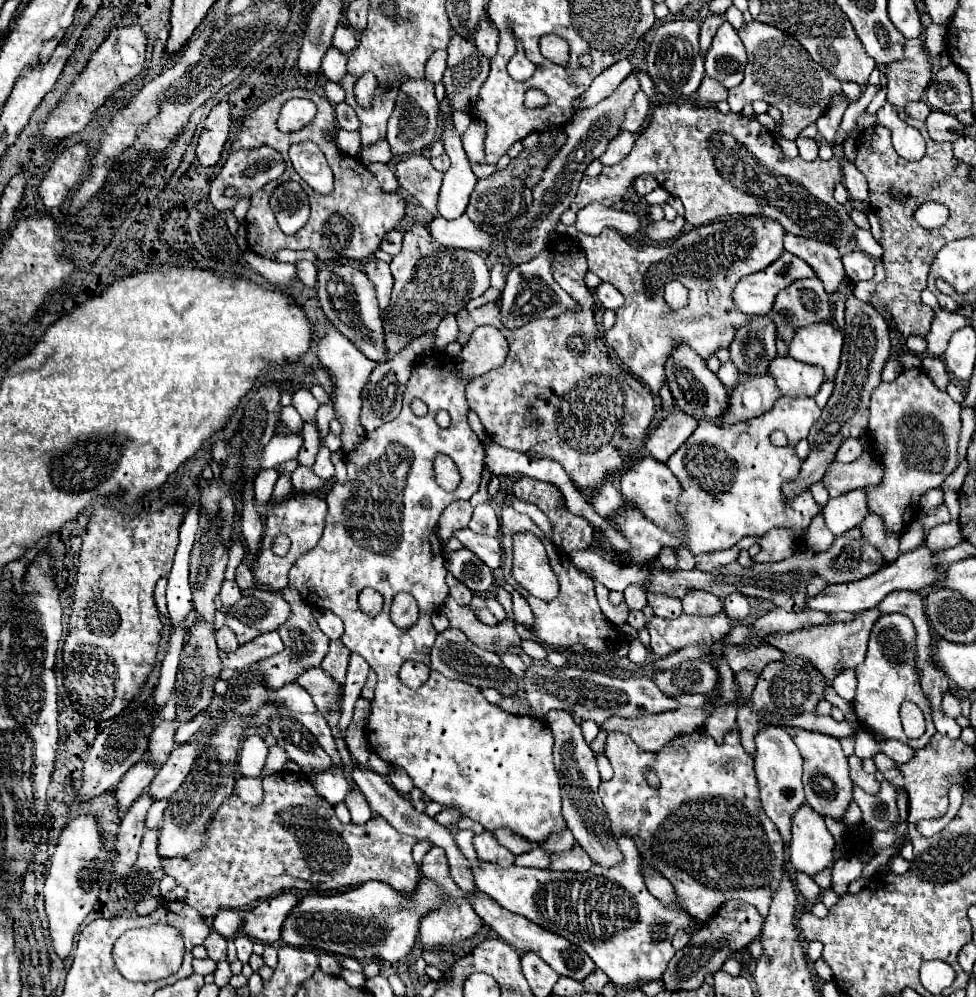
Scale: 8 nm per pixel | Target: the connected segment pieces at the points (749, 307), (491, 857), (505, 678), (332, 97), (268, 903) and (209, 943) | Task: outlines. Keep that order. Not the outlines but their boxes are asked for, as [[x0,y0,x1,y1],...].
[[734,252,816,314],[474,832,516,866],[430,628,518,696],[324,82,345,104],[242,892,300,944],[204,932,226,962]]

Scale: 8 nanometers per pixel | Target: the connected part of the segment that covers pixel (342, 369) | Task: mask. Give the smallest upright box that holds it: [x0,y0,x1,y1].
[318,328,376,452]

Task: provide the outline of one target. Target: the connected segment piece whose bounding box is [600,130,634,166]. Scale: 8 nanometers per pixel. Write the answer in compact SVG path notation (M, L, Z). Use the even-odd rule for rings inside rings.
M622 130L622 132L608 144L608 150L600 156L600 162L612 166L614 162L624 160L624 158L630 154L632 146L634 146L634 136L632 136L628 130Z

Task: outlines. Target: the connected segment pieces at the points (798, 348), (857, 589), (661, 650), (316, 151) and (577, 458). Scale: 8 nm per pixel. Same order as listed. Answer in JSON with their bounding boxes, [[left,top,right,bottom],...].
[[788,322,842,380],[806,546,946,612],[650,612,732,658],[290,142,334,196],[456,234,656,488]]

